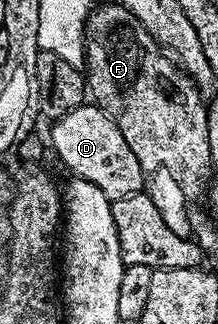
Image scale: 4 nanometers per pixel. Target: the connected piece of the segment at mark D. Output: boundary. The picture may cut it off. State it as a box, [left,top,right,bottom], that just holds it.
[50,102,144,201]

